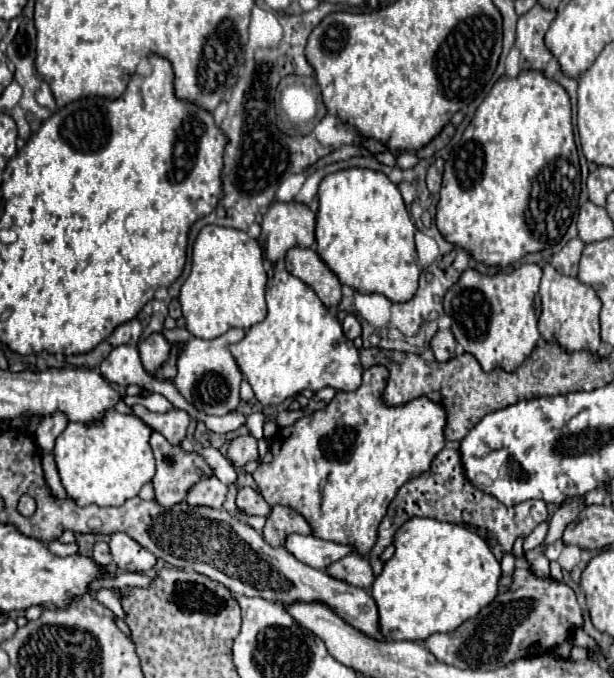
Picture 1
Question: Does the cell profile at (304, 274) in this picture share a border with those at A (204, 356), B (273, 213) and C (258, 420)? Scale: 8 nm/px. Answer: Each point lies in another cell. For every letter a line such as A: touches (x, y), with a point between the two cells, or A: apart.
A: apart
B: touches (297, 247)
C: apart

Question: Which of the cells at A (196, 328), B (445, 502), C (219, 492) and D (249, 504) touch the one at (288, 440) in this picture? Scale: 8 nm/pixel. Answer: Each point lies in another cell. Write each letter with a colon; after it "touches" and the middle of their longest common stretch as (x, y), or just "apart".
A: apart
B: touches (395, 495)
C: apart
D: touches (263, 496)

